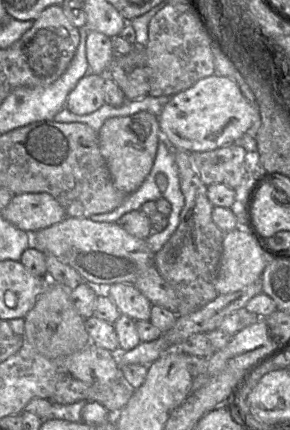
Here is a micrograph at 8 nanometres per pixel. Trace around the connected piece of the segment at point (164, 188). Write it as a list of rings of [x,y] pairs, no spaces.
[[[163,138],[159,141],[156,157],[151,168],[150,173],[145,178],[141,186],[133,193],[129,194],[123,203],[109,213],[95,214],[89,217],[89,219],[94,222],[117,222],[124,214],[131,212],[133,210],[139,210],[141,206],[147,201],[156,201],[160,198],[168,200],[171,204],[171,212],[168,216],[168,224],[165,229],[158,233],[151,233],[146,239],[150,249],[156,254],[164,244],[169,240],[172,234],[178,227],[180,213],[185,204],[185,198],[181,191],[180,178],[178,166],[174,157],[174,149],[171,145]]]

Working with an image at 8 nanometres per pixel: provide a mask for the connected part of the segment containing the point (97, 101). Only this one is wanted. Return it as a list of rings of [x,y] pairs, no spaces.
[[[87,73],[68,95],[65,107],[76,115],[87,115],[98,110],[103,104],[103,85],[107,74]]]

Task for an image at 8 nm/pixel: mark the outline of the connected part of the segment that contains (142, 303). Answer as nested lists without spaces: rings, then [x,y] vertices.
[[[112,284],[105,289],[121,314],[135,321],[150,320],[153,304],[134,284]]]

